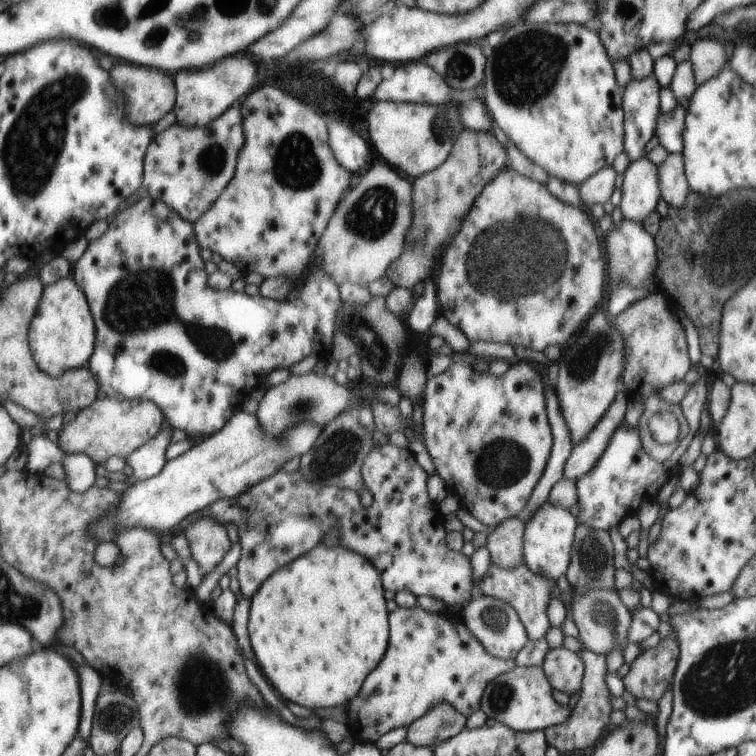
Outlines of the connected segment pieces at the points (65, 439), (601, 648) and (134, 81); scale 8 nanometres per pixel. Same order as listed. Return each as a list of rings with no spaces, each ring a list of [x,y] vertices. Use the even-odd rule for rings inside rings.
[[[98,398],[91,406],[77,414],[60,430],[58,445],[66,454],[86,454],[96,464],[109,458],[126,459],[161,430],[163,414],[158,406],[146,399]]]
[[[572,590],[572,620],[578,627],[580,643],[585,650],[590,650],[594,654],[607,656],[614,648],[623,650],[628,643],[628,630],[632,624],[632,612],[626,609],[618,596],[618,591],[614,590],[588,590],[582,596],[576,596]]]
[[[118,64],[112,68],[112,80],[114,84],[126,94],[127,102],[127,120],[132,126],[140,124],[156,124],[166,114],[175,109],[176,105],[176,88],[172,76],[150,70],[144,66],[134,66],[134,64]]]

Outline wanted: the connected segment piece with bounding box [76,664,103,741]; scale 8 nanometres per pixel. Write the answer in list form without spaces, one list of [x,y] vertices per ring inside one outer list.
[[[83,664],[76,665],[80,680],[82,708],[80,709],[80,726],[78,736],[88,741],[92,730],[92,720],[96,712],[97,699],[101,696],[102,678],[92,670],[91,667]]]

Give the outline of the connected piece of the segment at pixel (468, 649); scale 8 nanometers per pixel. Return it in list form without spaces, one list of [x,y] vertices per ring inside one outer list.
[[[419,605],[412,608],[396,608],[389,613],[389,642],[384,658],[379,666],[368,674],[360,693],[348,705],[347,725],[358,742],[377,740],[387,732],[397,728],[408,728],[417,718],[430,712],[440,702],[446,702],[454,710],[470,718],[478,709],[484,688],[494,678],[515,668],[514,659],[495,658],[484,649],[480,640],[464,626],[460,618],[445,612],[433,614]]]

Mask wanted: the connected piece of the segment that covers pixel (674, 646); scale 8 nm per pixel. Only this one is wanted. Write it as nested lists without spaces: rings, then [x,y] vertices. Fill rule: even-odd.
[[[662,638],[658,646],[643,651],[630,664],[630,672],[623,678],[626,691],[634,695],[636,699],[646,699],[657,703],[673,682],[678,660],[679,643],[677,640],[674,638]]]

